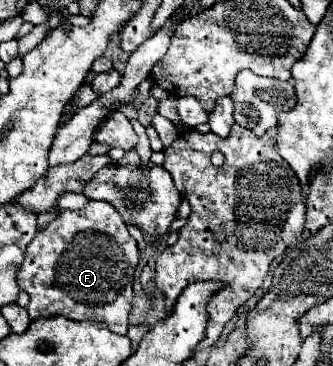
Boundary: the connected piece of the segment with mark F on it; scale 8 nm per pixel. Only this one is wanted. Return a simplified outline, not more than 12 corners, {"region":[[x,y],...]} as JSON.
{"region":[[104,200],[38,230],[32,320],[126,334],[138,242]]}

